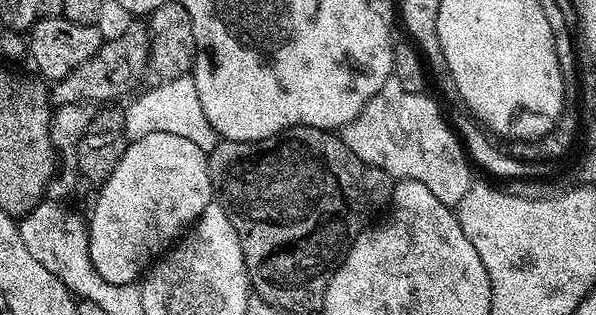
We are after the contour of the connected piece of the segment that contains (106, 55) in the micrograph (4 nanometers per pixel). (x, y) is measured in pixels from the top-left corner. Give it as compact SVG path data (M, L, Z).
M142 21L132 22L135 23L128 30L121 31L116 38L108 37L104 41L103 47L93 56L89 56L89 60L85 60L85 64L73 68L73 72L69 72L69 76L65 76L50 89L51 100L55 106L64 106L74 102L80 104L95 104L95 101L111 102L114 98L123 97L126 99L144 85L144 83L142 84L143 78L145 82L148 77L151 31L144 23L143 26L139 23Z

